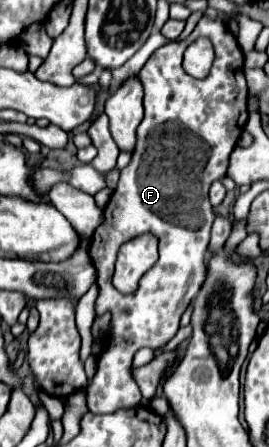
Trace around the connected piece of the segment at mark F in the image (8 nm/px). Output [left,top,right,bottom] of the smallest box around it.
[87,17,247,413]

